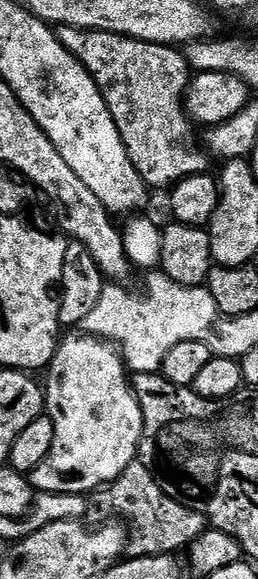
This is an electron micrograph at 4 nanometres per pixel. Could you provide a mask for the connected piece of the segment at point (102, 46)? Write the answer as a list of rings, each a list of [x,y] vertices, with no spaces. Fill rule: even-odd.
[[[62,25],[56,29],[60,42],[90,71],[94,83],[102,91],[114,115],[114,123],[126,143],[126,151],[142,179],[153,190],[177,185],[190,175],[209,172],[210,157],[198,144],[198,137],[192,134],[193,122],[186,112],[186,90],[190,80],[190,66],[187,56],[179,48],[158,43],[146,43],[133,37],[107,33],[97,29],[76,29],[73,25]]]

